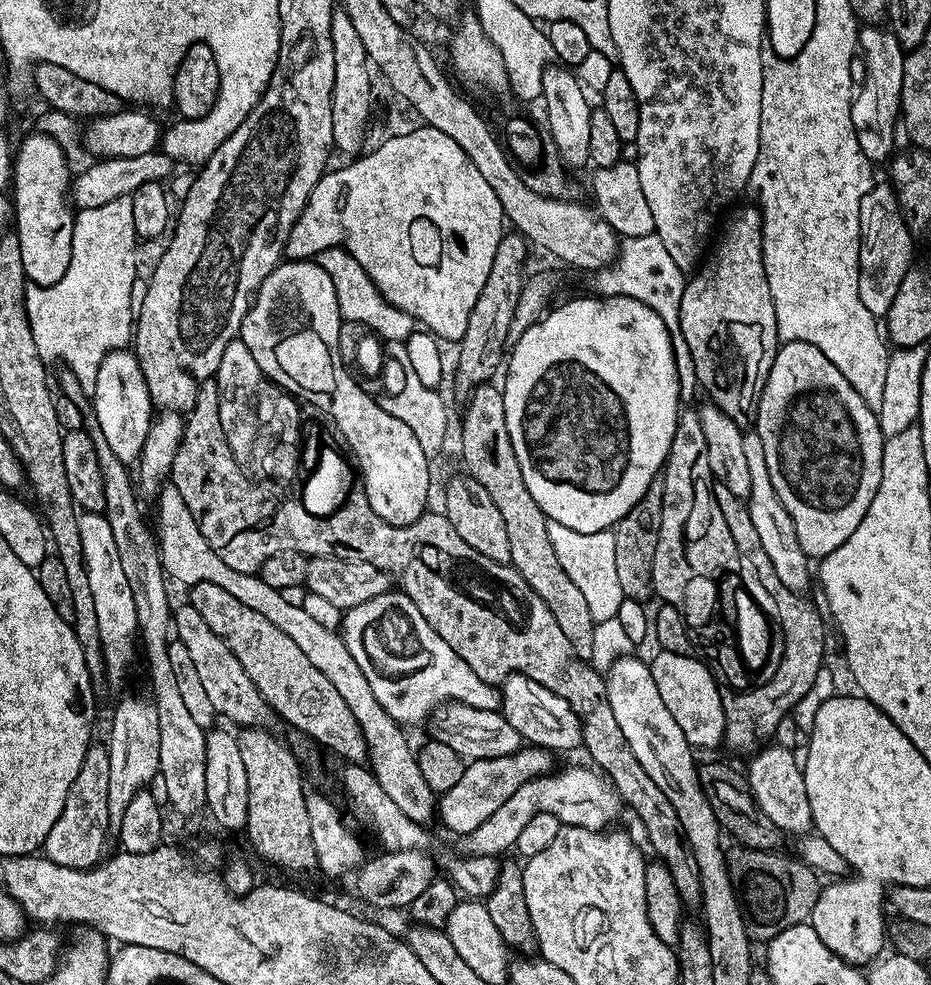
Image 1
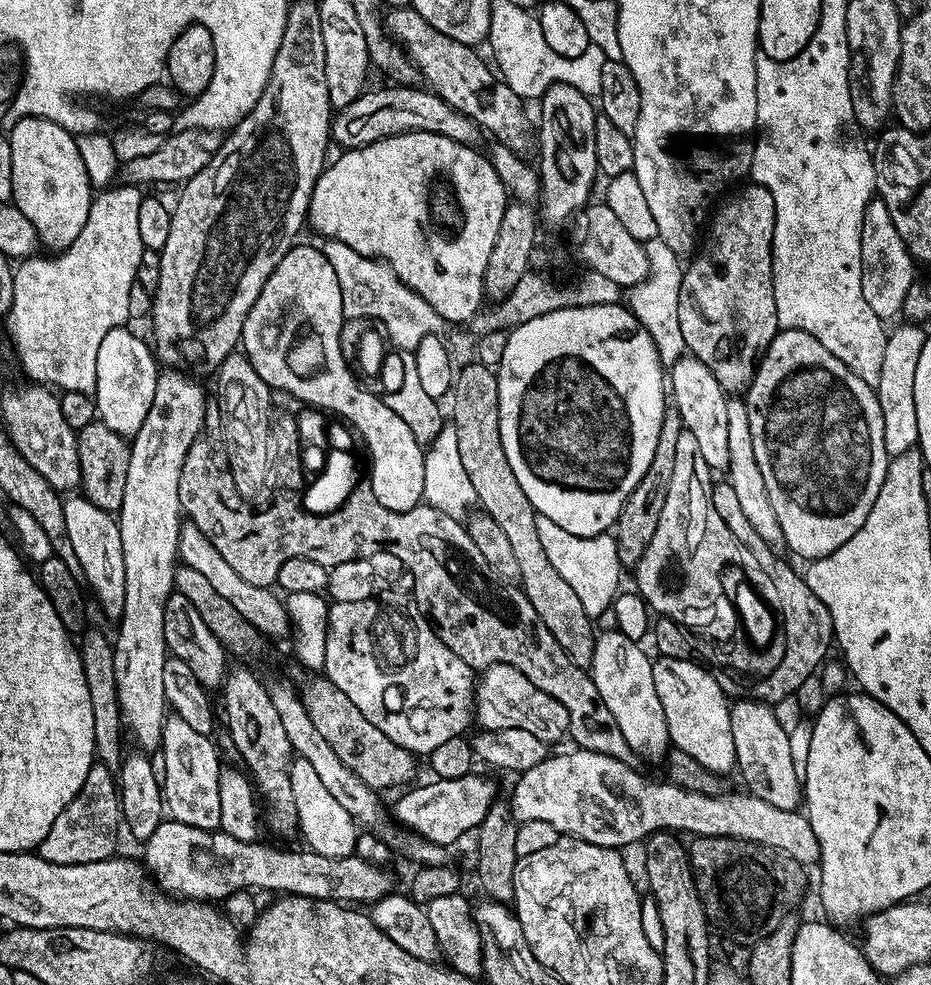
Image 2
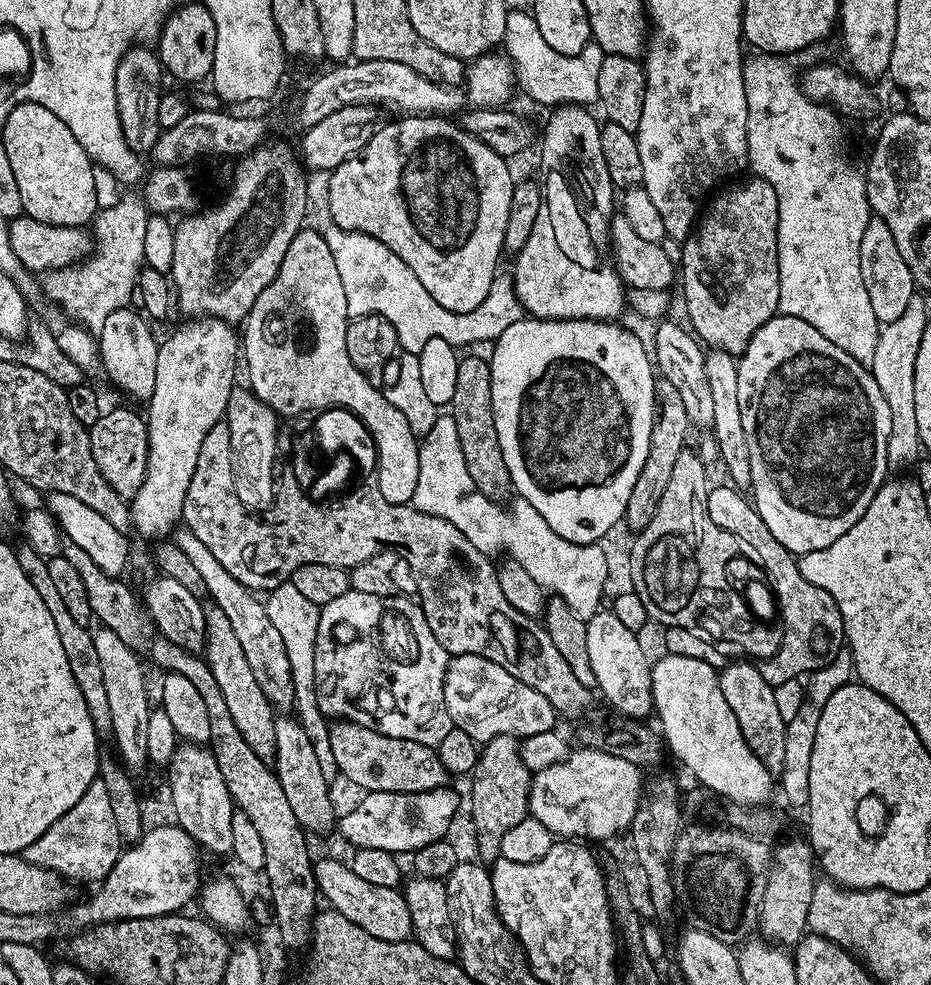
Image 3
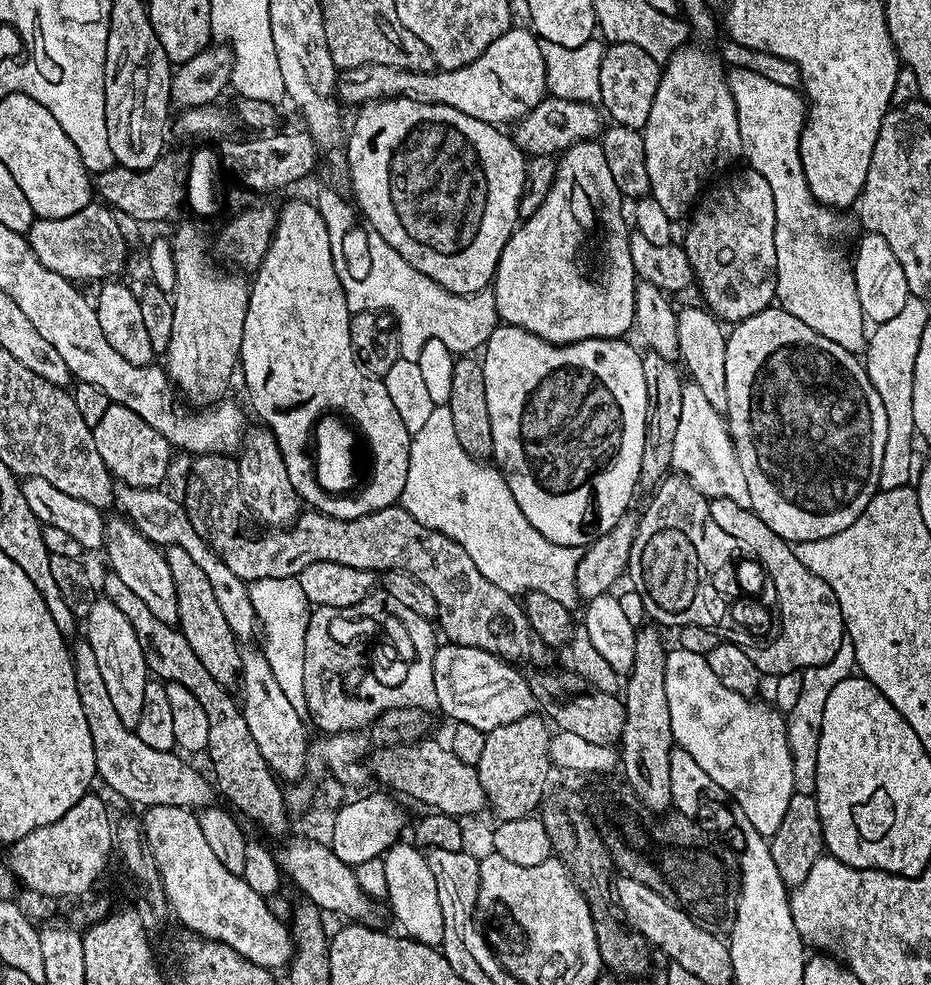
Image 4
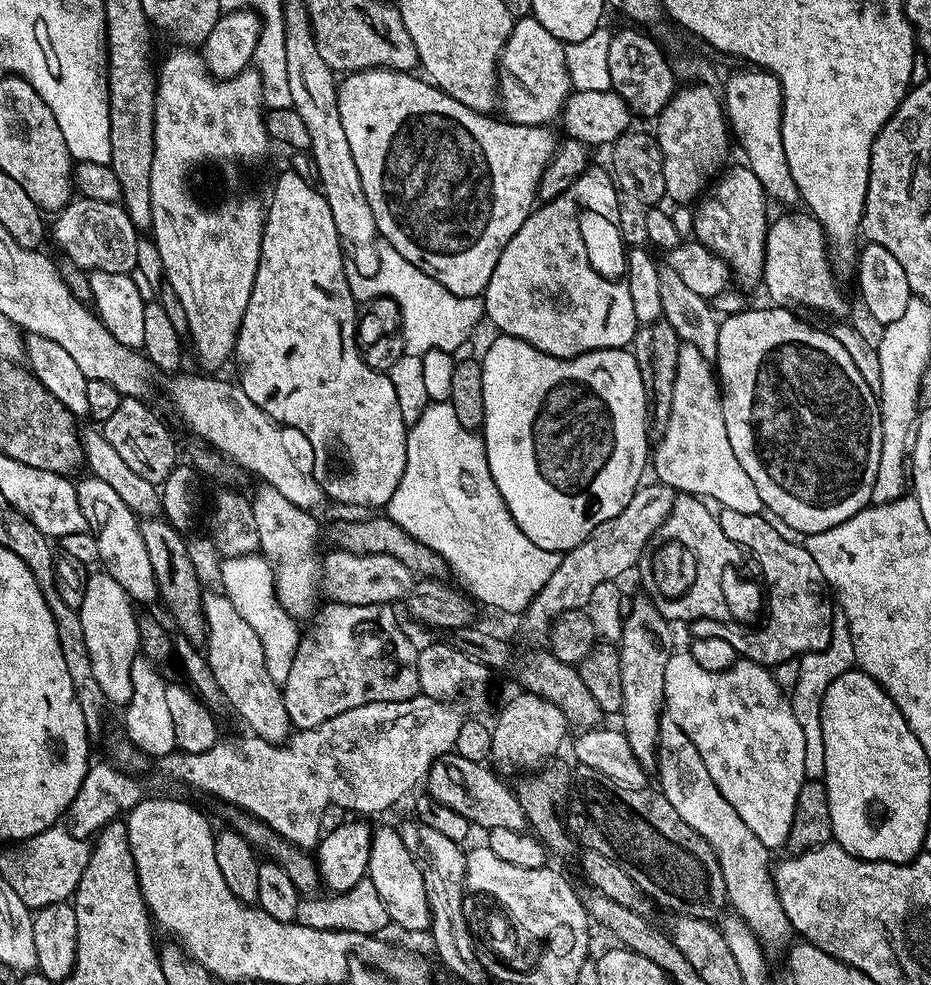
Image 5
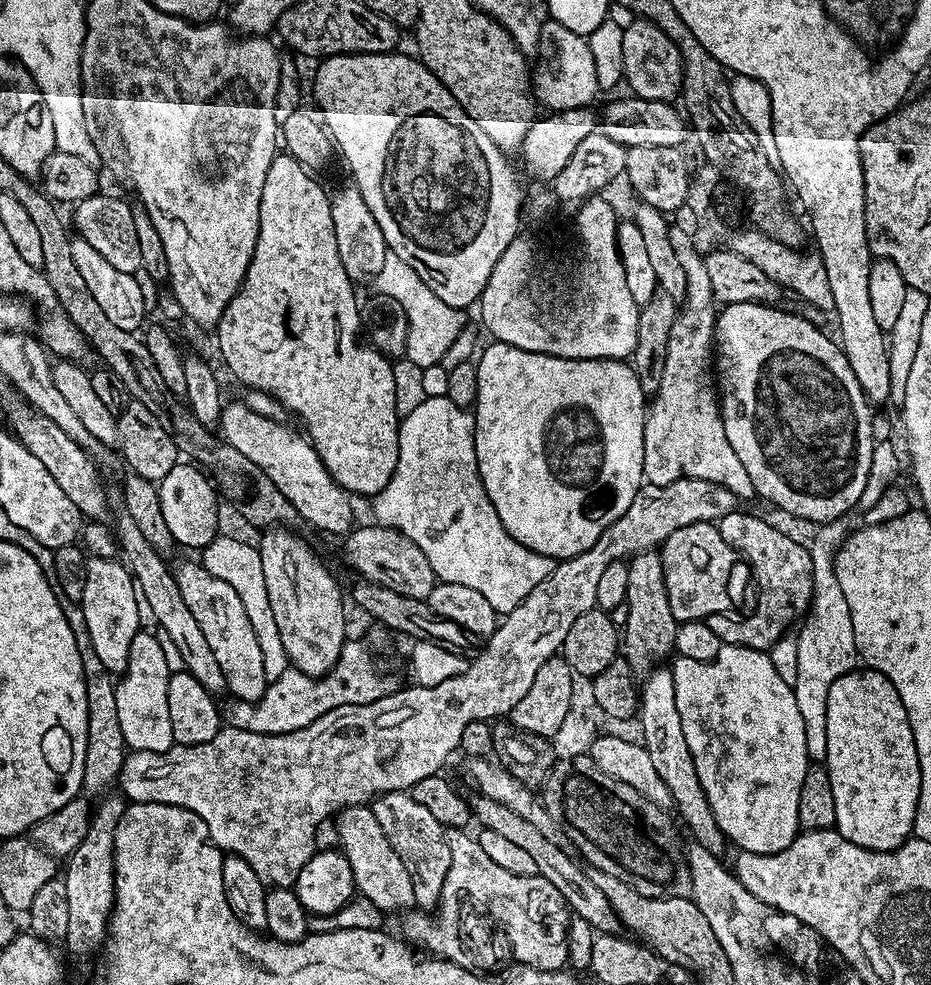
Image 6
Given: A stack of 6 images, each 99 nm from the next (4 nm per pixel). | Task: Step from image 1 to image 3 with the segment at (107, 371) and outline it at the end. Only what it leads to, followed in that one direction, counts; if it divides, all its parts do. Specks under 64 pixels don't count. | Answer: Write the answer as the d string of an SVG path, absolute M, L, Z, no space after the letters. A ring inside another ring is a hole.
M127 307L114 310L98 330L103 371L108 371L109 378L126 395L140 402L147 402L152 397L154 378L158 374L158 340L152 337L151 327L153 325L139 311Z

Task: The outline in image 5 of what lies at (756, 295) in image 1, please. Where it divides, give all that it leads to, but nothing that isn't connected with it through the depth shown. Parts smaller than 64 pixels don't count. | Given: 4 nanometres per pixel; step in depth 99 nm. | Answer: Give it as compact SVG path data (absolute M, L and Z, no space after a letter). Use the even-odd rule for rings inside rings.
M746 166L730 168L711 185L710 190L699 197L695 205L696 213L692 216L692 228L696 231L695 239L705 244L728 265L735 283L737 280L742 287L752 288L755 284L759 285L764 278L764 251L770 225L770 200L762 182L758 182L758 174L754 174L754 170Z

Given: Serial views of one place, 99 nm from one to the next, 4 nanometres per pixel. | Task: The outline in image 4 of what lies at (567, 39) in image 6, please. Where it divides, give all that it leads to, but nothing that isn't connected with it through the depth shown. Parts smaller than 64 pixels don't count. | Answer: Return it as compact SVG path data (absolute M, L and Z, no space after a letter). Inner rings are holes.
M509 28L506 34L494 38L494 42L490 42L490 46L486 46L486 50L482 50L474 62L461 68L431 72L407 72L394 66L377 64L345 68L338 76L339 99L345 105L363 106L377 100L405 96L418 102L454 106L454 110L462 110L462 114L470 114L470 118L478 118L487 124L511 125L534 110L534 106L538 106L538 102L542 102L548 92L541 41L535 32L524 28Z

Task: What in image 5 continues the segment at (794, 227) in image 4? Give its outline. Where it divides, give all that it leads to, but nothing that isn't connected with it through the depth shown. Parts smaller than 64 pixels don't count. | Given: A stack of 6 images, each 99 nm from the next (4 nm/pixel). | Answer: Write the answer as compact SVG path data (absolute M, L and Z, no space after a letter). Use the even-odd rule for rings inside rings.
M748 70L736 72L722 91L722 103L731 131L744 147L746 167L758 174L765 193L780 204L797 203L798 193L794 178L790 178L790 166L786 166L786 150L782 150L782 114L784 95L780 92L778 78L772 72Z

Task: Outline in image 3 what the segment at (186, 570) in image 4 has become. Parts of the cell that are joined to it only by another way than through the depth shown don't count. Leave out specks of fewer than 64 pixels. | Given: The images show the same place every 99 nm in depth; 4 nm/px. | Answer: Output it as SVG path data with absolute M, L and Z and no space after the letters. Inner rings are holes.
M215 606L204 609L204 650L203 658L210 666L210 674L222 690L226 707L234 718L234 726L242 738L250 745L250 750L258 754L258 758L271 761L276 754L276 722L271 702L262 694L262 686L258 686L258 678L250 671L246 662L246 654L242 654L242 646L234 634L234 626L230 626L230 618L222 614L222 610Z

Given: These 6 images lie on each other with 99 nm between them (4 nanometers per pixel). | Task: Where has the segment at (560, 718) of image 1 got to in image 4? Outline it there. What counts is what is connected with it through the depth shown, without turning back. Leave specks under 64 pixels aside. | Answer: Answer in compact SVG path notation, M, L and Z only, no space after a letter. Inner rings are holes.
M441 643L433 658L435 693L439 711L449 716L449 721L474 726L485 734L506 722L533 715L537 707L534 694L522 671L515 672L511 663L486 650L470 646Z

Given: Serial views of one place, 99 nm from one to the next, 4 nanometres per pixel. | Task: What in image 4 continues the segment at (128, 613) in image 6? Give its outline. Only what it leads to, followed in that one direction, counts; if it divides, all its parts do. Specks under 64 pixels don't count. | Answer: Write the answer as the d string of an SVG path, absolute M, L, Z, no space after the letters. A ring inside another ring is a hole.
M97 598L94 606L90 606L86 624L86 638L102 670L106 691L114 701L118 718L122 718L122 726L134 730L138 726L138 718L142 718L142 702L146 702L146 686L150 679L146 658L142 658L142 646L138 646L138 637L134 635L134 626L130 626L126 614L122 614L114 602L103 598Z

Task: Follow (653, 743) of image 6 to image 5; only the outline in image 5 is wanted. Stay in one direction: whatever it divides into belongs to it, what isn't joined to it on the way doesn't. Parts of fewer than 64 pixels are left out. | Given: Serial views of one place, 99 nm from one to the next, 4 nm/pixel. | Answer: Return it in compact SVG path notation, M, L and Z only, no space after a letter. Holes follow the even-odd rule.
M666 714L660 717L658 726L655 771L660 772L658 790L666 798L666 802L670 802L670 806L674 806L674 810L678 810L678 818L682 818L682 822L686 822L686 826L690 826L690 830L699 834L714 850L718 866L722 870L724 894L730 908L732 904L731 911L742 917L748 929L765 945L776 944L784 935L789 935L790 925L778 902L770 864L768 868L770 849L762 846L762 842L758 842L758 838L754 838L754 834L746 826L746 822L742 822L742 818L738 818L734 806L730 806L730 802L726 802L726 798L722 798L718 786L714 786L714 778L710 778L710 770L706 770L706 762L702 762L702 754L698 754L698 746L694 746L694 742L690 742L690 738L686 738L686 730L682 730L682 726L678 726L678 722L674 722L674 718L670 718Z

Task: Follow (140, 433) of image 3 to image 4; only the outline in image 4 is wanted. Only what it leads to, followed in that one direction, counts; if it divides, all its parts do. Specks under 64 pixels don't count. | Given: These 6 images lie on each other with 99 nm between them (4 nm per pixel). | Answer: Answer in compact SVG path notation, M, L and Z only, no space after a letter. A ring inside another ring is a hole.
M109 403L105 416L92 430L99 457L114 481L129 484L131 488L160 488L163 485L174 449L166 437L150 426L150 422L142 422L142 418L138 418L134 410L126 410L126 406Z

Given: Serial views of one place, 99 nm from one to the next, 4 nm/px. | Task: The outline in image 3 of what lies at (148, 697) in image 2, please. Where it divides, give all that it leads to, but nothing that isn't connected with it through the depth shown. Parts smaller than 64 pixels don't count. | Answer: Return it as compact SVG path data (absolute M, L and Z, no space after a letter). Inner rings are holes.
M188 318L183 321L185 324L181 326L180 329L177 330L173 336L168 336L165 340L162 340L162 343L158 347L158 374L154 378L154 390L152 391L152 397L146 402L146 408L148 408L148 412L146 411L146 423L148 426L148 457L146 458L146 476L142 478L142 486L138 486L138 494L133 498L130 502L131 505L131 514L132 514L132 527L134 529L135 535L140 536L160 536L156 538L164 538L164 536L173 531L177 527L178 521L184 515L184 503L186 502L186 490L190 486L190 478L194 478L194 466L198 466L198 450L202 450L202 441L206 438L206 434L210 434L210 426L214 426L215 424L221 423L224 420L224 411L228 409L228 402L230 400L230 394L232 393L234 385L237 383L236 380L236 360L238 364L238 332L233 325L229 324L227 320L217 320L215 318Z

